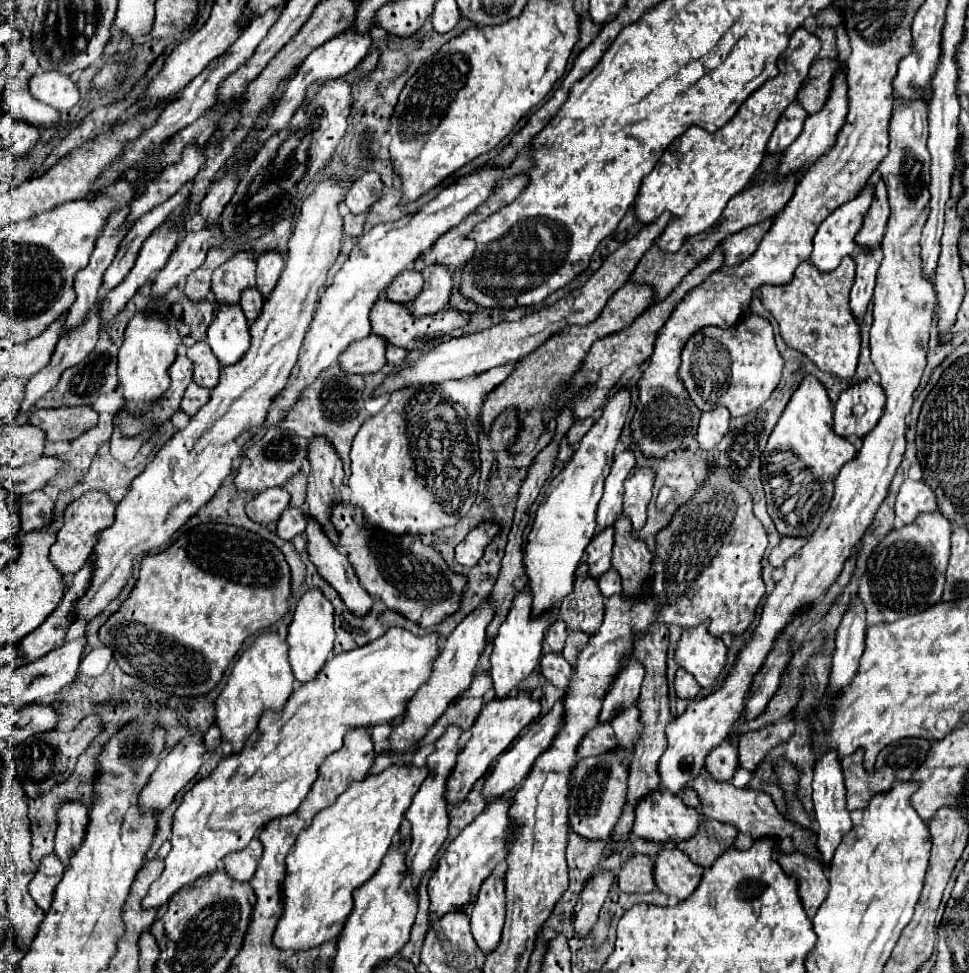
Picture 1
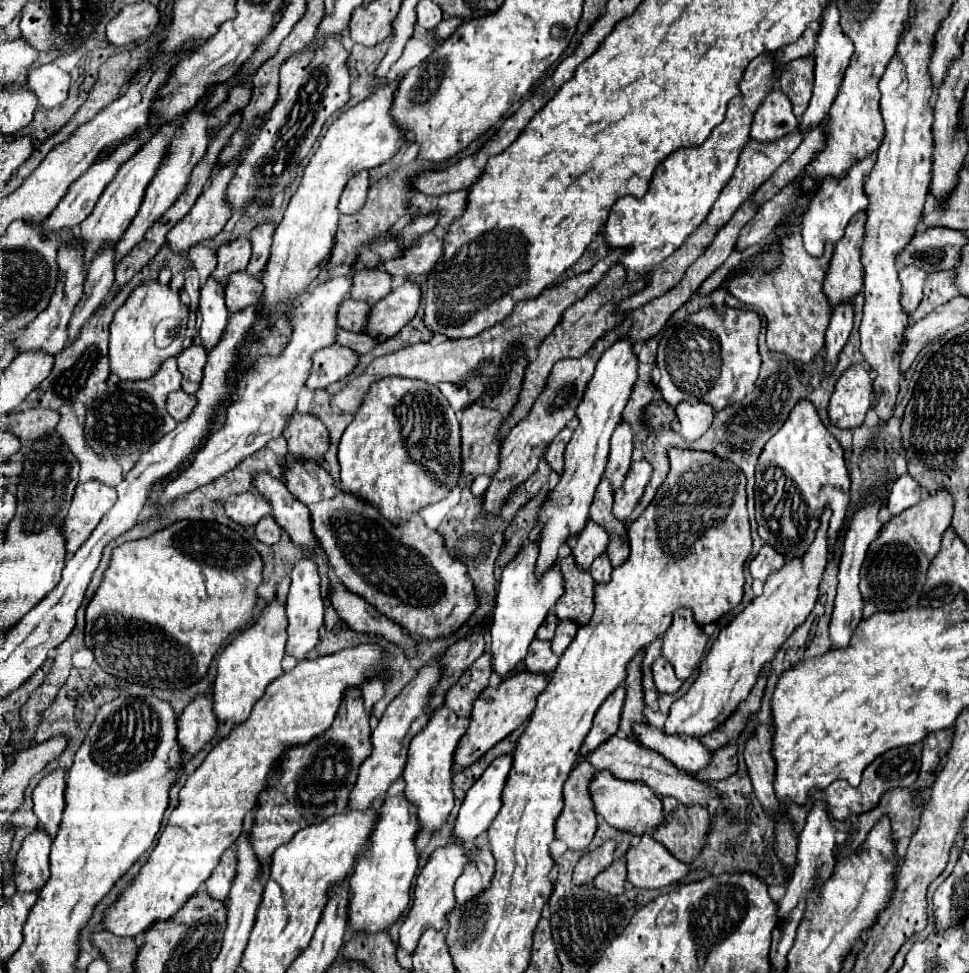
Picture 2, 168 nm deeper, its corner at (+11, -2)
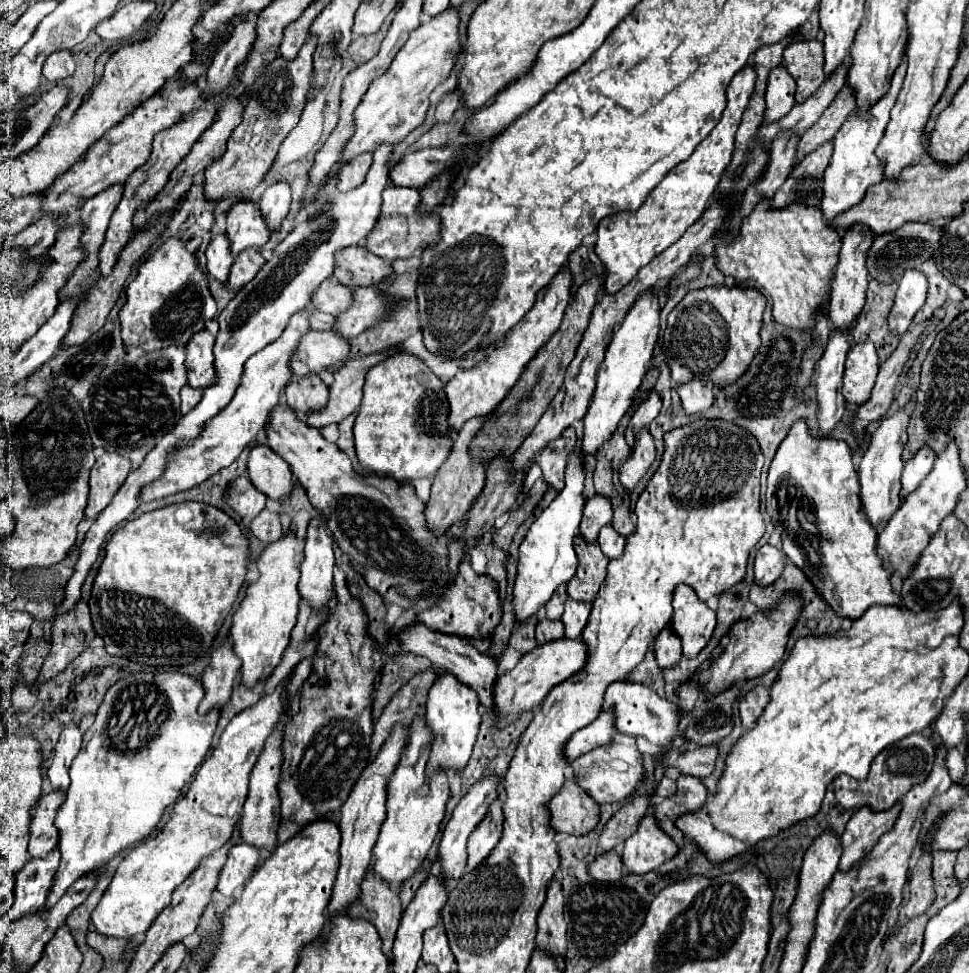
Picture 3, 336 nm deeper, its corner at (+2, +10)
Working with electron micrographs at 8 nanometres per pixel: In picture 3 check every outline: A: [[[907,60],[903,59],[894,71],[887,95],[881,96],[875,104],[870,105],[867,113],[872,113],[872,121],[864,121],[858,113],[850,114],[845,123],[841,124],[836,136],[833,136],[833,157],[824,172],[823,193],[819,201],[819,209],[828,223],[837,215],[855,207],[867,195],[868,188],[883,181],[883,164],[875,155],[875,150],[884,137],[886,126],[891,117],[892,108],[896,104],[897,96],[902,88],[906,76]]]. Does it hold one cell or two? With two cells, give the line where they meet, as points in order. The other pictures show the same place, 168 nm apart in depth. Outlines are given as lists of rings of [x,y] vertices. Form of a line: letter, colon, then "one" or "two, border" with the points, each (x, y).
A: one

